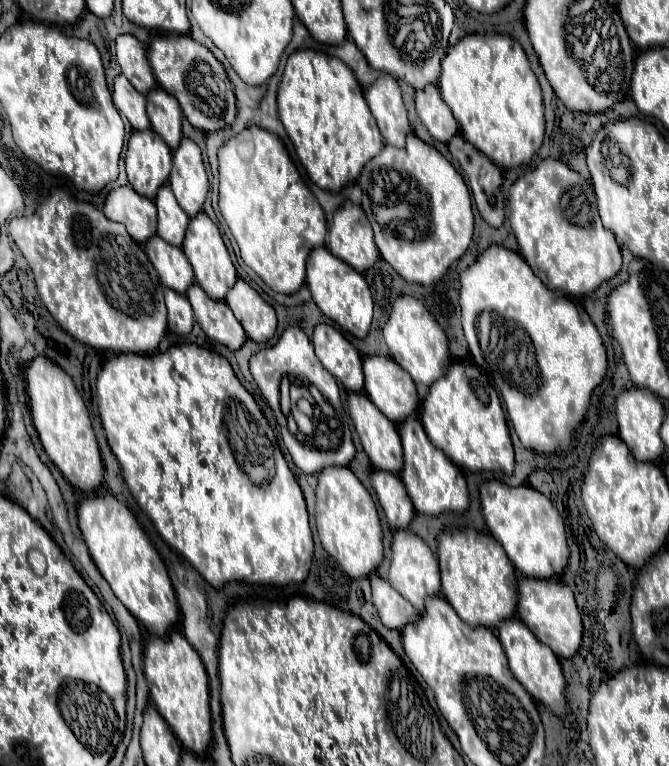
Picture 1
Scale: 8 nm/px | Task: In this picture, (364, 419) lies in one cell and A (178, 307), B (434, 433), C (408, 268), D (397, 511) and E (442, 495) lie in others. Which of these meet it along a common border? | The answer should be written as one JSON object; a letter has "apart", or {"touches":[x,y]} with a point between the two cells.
{"A":"apart","B":"apart","C":"apart","D":{"touches":[387,471]},"E":{"touches":[402,450]}}

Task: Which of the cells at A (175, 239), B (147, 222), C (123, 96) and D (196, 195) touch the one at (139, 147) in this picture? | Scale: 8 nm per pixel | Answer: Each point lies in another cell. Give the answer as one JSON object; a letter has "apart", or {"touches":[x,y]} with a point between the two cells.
{"A":{"touches":[158,190]},"B":{"touches":[138,193]},"C":{"touches":[141,130]},"D":{"touches":[171,167]}}

